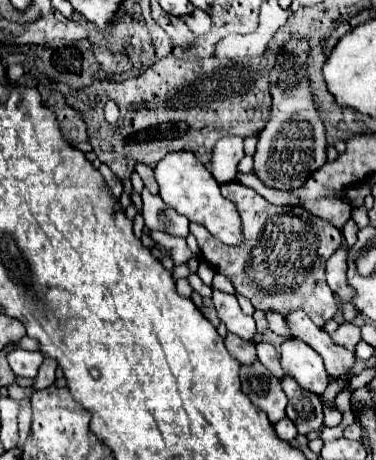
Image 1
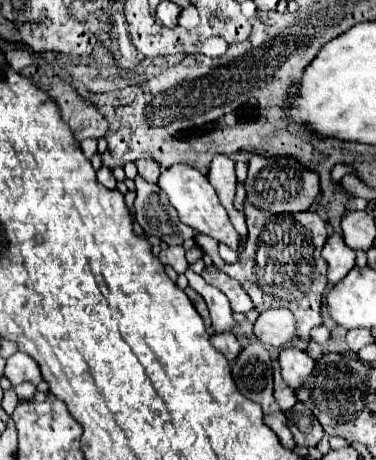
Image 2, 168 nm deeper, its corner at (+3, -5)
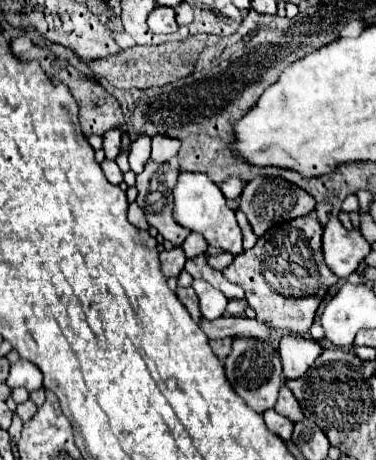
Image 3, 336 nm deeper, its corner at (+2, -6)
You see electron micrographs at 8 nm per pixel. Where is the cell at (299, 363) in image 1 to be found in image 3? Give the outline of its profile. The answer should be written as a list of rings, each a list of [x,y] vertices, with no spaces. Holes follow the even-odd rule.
[[[285,335],[279,343],[279,355],[283,363],[283,375],[287,379],[299,379],[311,363],[321,355],[321,345],[311,339]]]

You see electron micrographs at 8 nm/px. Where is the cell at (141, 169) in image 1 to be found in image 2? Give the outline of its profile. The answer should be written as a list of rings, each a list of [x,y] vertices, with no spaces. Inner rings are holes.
[[[138,158],[136,160],[136,166],[138,166],[138,174],[148,180],[148,182],[158,182],[160,178],[160,166],[158,162],[154,162],[154,158]]]

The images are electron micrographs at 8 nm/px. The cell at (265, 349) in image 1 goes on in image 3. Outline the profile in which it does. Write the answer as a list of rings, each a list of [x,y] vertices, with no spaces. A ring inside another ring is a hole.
[[[283,385],[279,389],[279,399],[275,403],[275,411],[289,417],[293,423],[297,423],[299,419],[303,419],[303,413],[301,413],[301,407],[295,399],[295,395],[291,393],[291,389],[287,389],[287,385]]]

